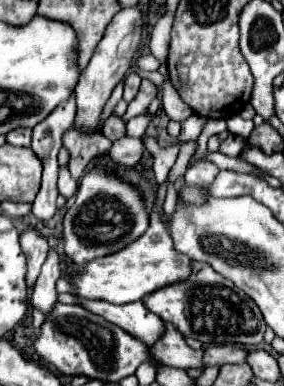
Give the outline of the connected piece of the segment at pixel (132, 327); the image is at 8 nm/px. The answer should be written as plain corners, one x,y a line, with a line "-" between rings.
75,296
75,298
85,310
127,330
129,334
133,334
147,346
151,346
163,332
163,320
159,316
155,316
153,312
149,312
143,302
117,306
117,304
109,304
105,300
81,300
79,296

